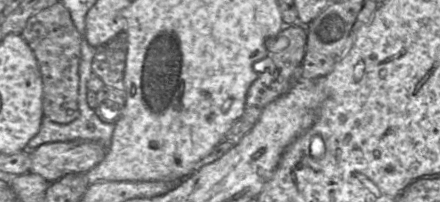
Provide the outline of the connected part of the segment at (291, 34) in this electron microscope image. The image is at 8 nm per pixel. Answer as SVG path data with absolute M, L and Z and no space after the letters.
M293 24L284 26L278 35L266 41L268 56L259 62L263 71L248 89L241 119L254 125L268 104L287 94L298 80L303 80L301 78L301 64L306 51L306 40L306 27Z

